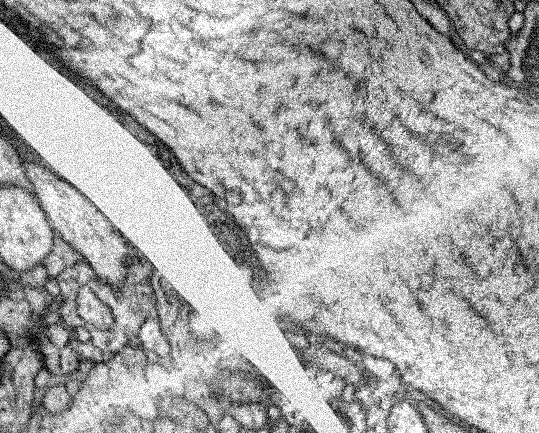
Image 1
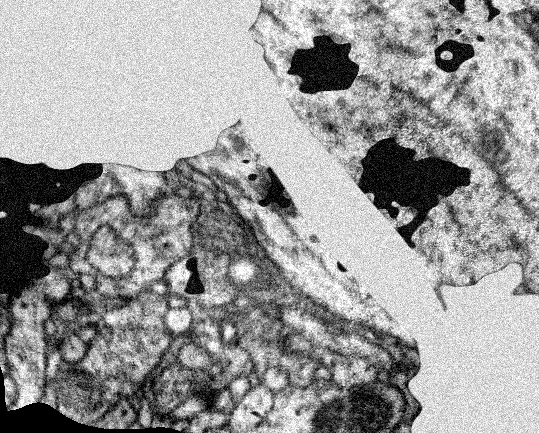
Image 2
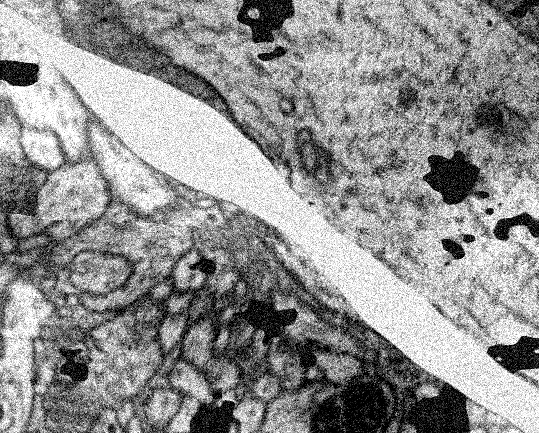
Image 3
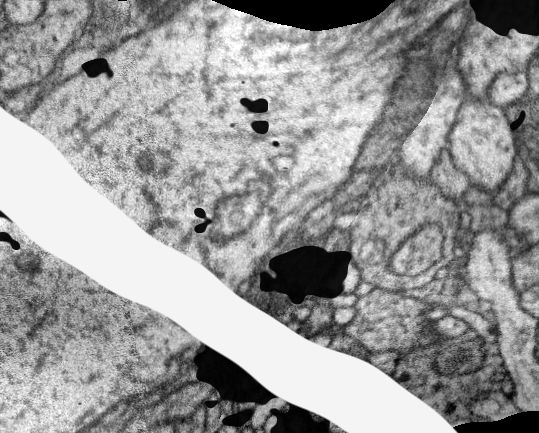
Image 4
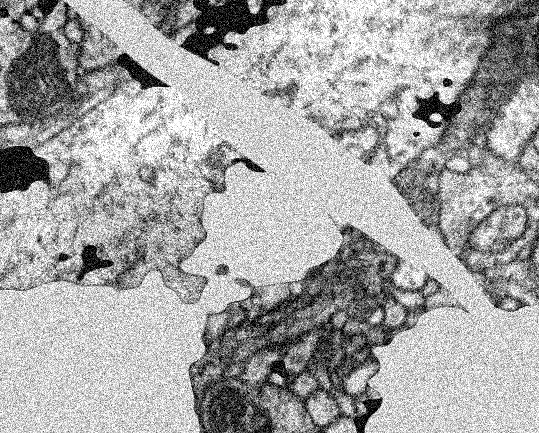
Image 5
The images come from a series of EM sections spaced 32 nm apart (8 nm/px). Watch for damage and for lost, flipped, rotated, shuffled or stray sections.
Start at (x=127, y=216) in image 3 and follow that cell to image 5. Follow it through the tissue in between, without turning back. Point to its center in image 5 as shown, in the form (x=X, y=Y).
(x=532, y=163)

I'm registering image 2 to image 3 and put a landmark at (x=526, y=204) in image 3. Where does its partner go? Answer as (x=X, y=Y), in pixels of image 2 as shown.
(x=505, y=220)

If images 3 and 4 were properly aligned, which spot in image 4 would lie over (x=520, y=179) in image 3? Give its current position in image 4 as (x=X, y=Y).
(x=10, y=314)

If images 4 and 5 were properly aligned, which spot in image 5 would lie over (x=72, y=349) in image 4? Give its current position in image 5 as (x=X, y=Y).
(x=181, y=280)

